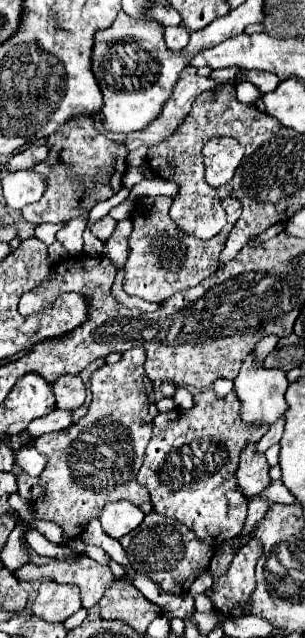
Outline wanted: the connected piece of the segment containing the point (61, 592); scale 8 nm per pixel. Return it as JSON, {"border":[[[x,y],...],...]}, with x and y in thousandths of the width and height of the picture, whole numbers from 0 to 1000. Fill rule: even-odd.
{"border":[[[148,911],[128,920],[121,939],[102,945],[108,964],[148,970],[148,973],[213,973],[239,961],[266,955],[266,933],[259,923],[233,914],[200,917],[180,911]]]}

